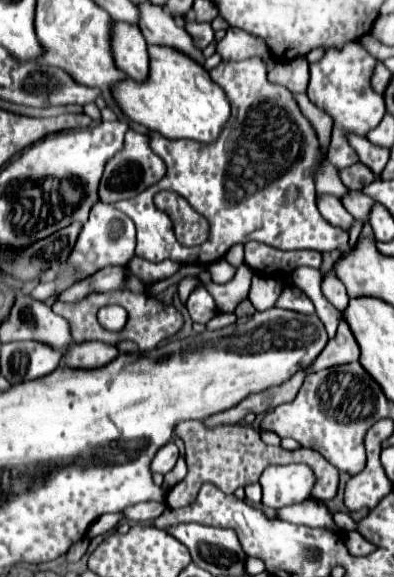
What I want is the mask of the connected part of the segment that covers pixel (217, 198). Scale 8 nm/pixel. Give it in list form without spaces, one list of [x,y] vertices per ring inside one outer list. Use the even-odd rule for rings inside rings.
[[[251,57],[239,63],[219,63],[215,69],[209,71],[209,75],[225,91],[231,105],[231,117],[223,127],[219,139],[213,143],[199,143],[199,141],[185,141],[185,139],[167,139],[159,133],[151,133],[149,145],[165,161],[167,173],[159,183],[151,185],[137,197],[119,201],[115,205],[119,211],[129,215],[137,227],[137,257],[153,263],[171,259],[179,265],[191,265],[191,263],[211,265],[223,259],[231,245],[247,243],[247,241],[261,241],[283,251],[345,249],[345,245],[349,243],[347,231],[333,227],[317,211],[313,173],[319,161],[319,143],[317,143],[315,131],[299,111],[291,91],[267,81],[265,63],[259,57]],[[163,189],[183,195],[189,201],[189,205],[209,221],[209,239],[203,245],[185,247],[175,241],[171,219],[165,212],[159,211],[153,203],[153,195]]]

